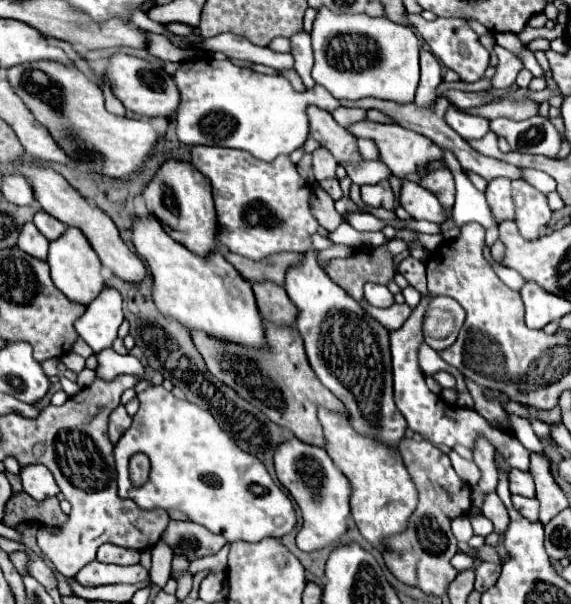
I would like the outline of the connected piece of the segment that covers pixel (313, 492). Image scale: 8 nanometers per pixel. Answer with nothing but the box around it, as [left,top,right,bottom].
[274,437,350,553]

